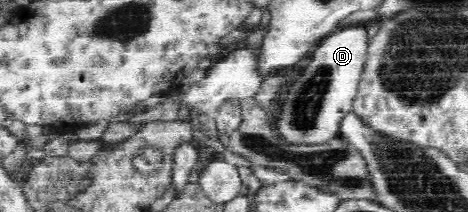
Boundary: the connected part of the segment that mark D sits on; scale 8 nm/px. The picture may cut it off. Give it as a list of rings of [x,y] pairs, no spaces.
[[[358,24],[338,28],[335,32],[330,32],[314,47],[313,57],[309,64],[302,69],[290,83],[288,89],[280,99],[281,115],[275,118],[278,131],[290,143],[322,143],[332,139],[338,133],[338,125],[344,117],[344,113],[350,111],[353,99],[357,94],[357,87],[360,75],[366,63],[368,55],[368,29]]]

